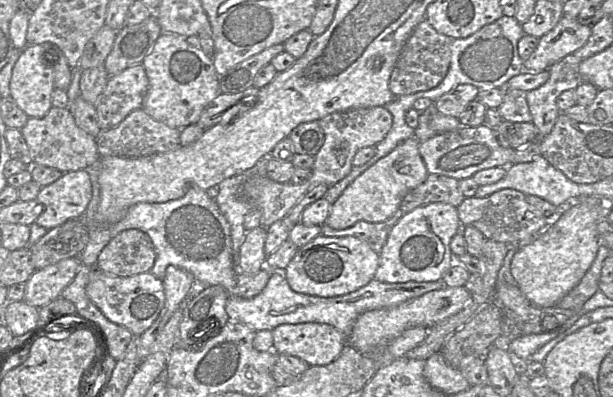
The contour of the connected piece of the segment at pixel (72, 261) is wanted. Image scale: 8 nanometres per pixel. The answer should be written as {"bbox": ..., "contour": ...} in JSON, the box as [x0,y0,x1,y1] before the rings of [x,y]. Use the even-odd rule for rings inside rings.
{"bbox":[23,257,81,308],"contour":[[[71,257],[35,270],[26,281],[23,301],[38,308],[49,304],[60,297],[81,266],[80,257]]]}

